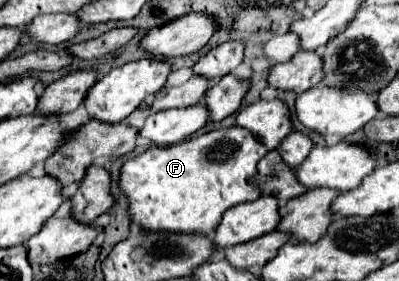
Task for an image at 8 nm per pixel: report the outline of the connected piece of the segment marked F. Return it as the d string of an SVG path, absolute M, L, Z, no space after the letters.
M230 126L230 128L220 128L212 130L200 136L194 136L190 140L178 142L174 146L166 148L148 148L146 152L138 154L136 158L128 160L122 166L120 174L120 184L128 196L130 202L130 216L132 222L138 222L142 230L164 230L164 232L198 232L198 234L214 234L216 224L220 224L220 216L240 204L240 202L252 202L262 196L260 188L252 184L250 180L258 174L256 164L260 158L266 154L266 146L252 136L242 126Z

